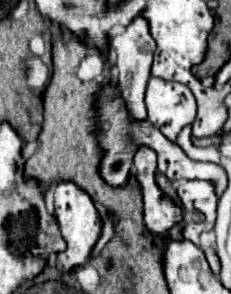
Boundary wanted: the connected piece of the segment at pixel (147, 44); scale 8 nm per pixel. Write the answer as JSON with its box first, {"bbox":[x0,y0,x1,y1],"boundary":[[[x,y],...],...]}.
{"bbox":[109,16,157,120],"boundary":[[[137,16],[127,30],[121,36],[115,36],[109,40],[109,46],[113,46],[115,52],[115,66],[117,66],[117,80],[119,80],[119,92],[125,102],[125,108],[133,120],[147,120],[145,110],[145,88],[151,78],[151,64],[153,64],[153,50],[157,44],[153,42],[153,36],[149,34],[149,22],[145,22],[143,16]]]}

